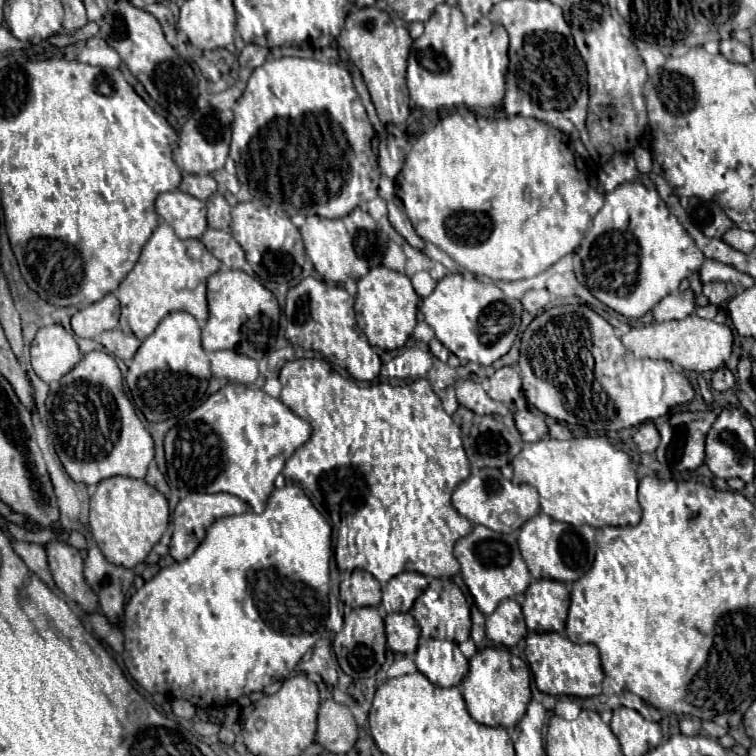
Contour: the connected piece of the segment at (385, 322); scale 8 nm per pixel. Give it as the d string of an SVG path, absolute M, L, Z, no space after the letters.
M379 265L357 281L357 297L355 297L357 323L373 347L387 351L403 347L417 325L417 305L419 297L409 277L403 273Z

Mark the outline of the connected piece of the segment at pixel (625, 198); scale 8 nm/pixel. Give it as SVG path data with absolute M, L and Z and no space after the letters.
M641 181L623 183L607 193L603 209L577 249L589 291L629 319L643 317L665 295L677 291L679 283L691 277L705 259L665 201L657 201L657 195L655 187L645 187Z

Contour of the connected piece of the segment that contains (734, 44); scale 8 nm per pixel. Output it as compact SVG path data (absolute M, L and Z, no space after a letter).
M723 39L721 41L721 55L733 63L743 63L743 65L749 65L753 61L753 55L751 55L751 49L735 39Z

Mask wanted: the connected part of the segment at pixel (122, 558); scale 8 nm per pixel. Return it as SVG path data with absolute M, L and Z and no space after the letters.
M109 477L91 495L91 533L107 561L133 569L145 561L170 523L167 499L151 485L131 477Z

